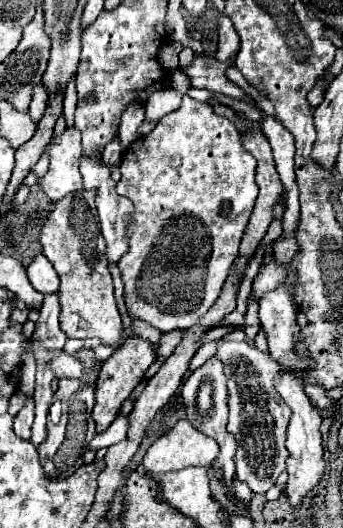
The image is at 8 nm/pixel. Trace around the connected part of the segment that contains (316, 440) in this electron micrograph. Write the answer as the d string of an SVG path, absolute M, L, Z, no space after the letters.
M279 369L279 379L277 379L275 387L281 393L281 397L285 399L285 403L293 411L291 421L289 421L289 429L287 429L287 451L289 451L287 473L289 473L289 479L287 479L285 493L289 495L291 505L299 505L303 495L307 495L321 481L323 471L325 471L323 445L321 445L321 433L319 433L321 417L317 413L317 407L313 407L313 401L305 393L305 387L303 387L301 379L293 373L293 369L289 369L289 371L287 369Z

